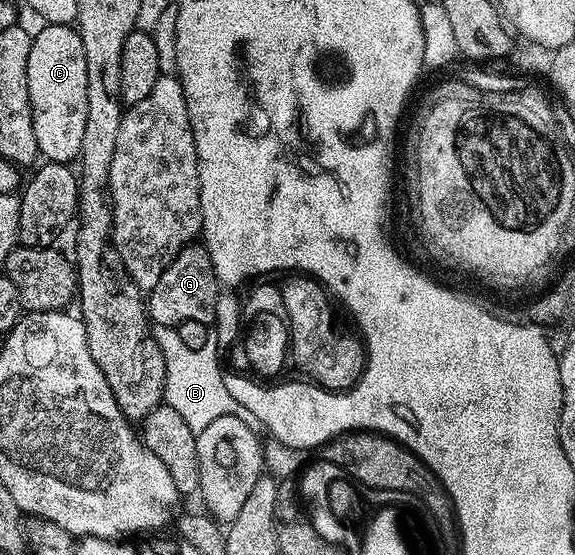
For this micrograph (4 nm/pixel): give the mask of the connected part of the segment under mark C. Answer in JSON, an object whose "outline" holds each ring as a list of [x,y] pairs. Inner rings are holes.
{"outline":[[[48,23],[34,32],[29,49],[29,65],[27,66],[27,84],[29,85],[29,105],[33,117],[33,137],[37,137],[39,154],[44,160],[52,163],[74,164],[81,153],[81,141],[85,134],[85,113],[89,109],[89,77],[85,73],[85,45],[81,45],[81,37],[74,26],[66,23]]]}

